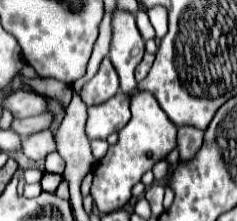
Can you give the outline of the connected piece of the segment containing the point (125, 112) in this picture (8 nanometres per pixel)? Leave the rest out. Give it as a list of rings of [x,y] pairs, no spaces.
[[[117,92],[111,100],[101,106],[87,108],[87,136],[89,140],[105,140],[109,134],[119,132],[129,122],[129,98],[123,92]]]

